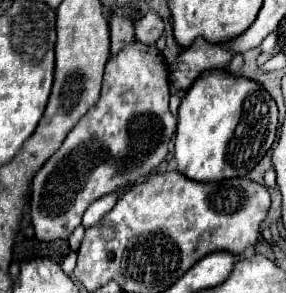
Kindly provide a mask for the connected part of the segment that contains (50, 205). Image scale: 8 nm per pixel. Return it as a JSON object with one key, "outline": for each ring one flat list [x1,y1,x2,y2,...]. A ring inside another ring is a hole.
{"outline":[[134,40,106,62,98,102,68,132,58,152,32,180,30,218,40,242,68,240,92,202,112,192,124,192,158,168,176,132,168,98,168,62,154,44]]}

